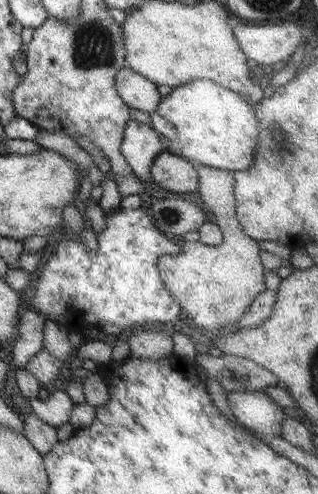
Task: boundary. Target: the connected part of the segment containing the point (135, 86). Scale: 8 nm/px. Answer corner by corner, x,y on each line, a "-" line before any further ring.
125,66
118,71
115,87
120,98
132,109
152,113
161,102
158,85
150,82
144,75

